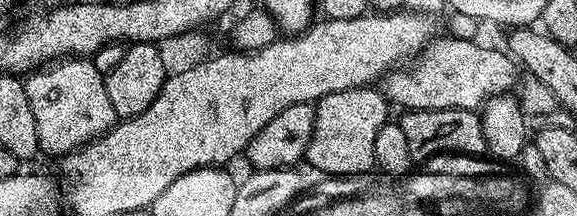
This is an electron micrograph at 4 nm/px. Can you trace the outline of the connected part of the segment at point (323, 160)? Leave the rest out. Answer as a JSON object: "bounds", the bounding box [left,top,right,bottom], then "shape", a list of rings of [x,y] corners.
{"bounds":[306,86,390,177],"shape":[[[376,86],[351,88],[338,94],[326,94],[315,101],[316,117],[314,132],[310,134],[310,146],[306,157],[325,177],[353,176],[359,172],[373,171],[374,138],[378,138],[378,130],[389,123],[390,105],[383,91]]]}

